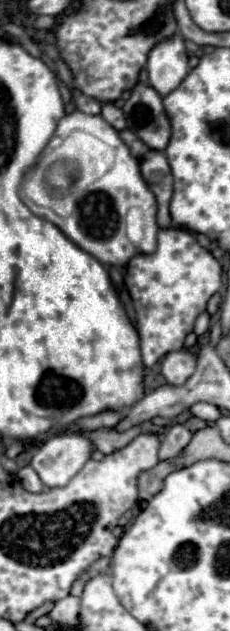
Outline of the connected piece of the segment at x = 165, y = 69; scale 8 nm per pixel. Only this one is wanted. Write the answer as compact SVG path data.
M172 37L172 41L162 41L148 55L148 85L156 89L162 97L172 93L180 81L188 75L188 55L184 41Z

